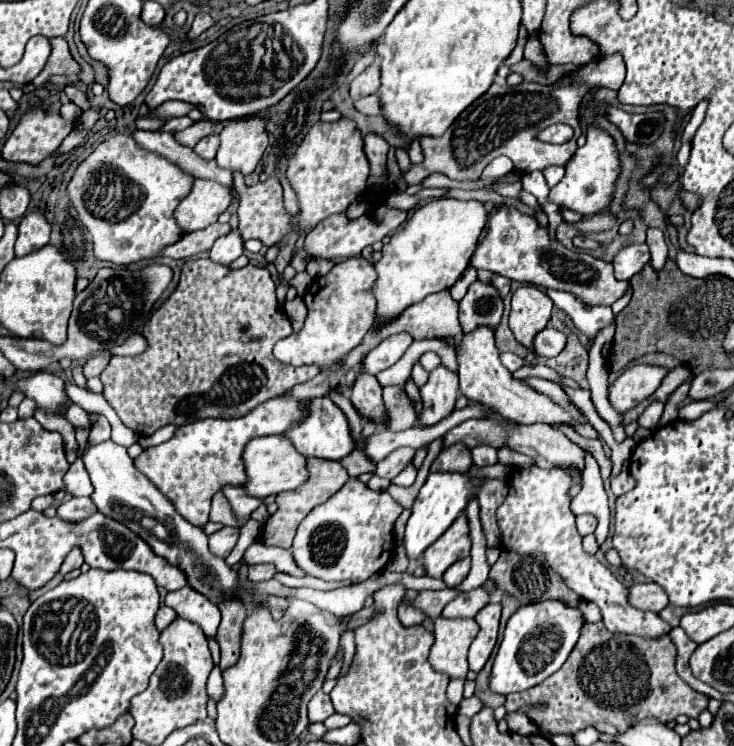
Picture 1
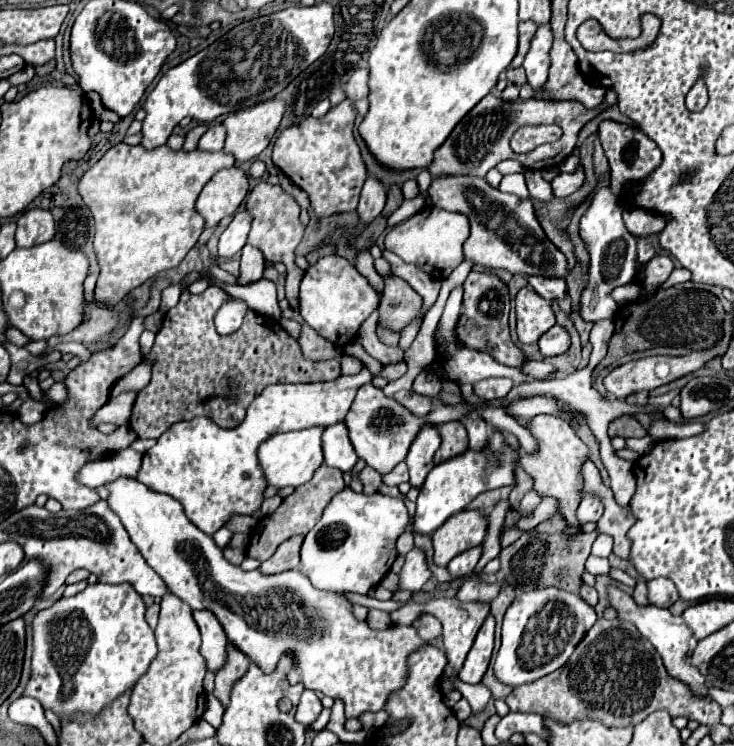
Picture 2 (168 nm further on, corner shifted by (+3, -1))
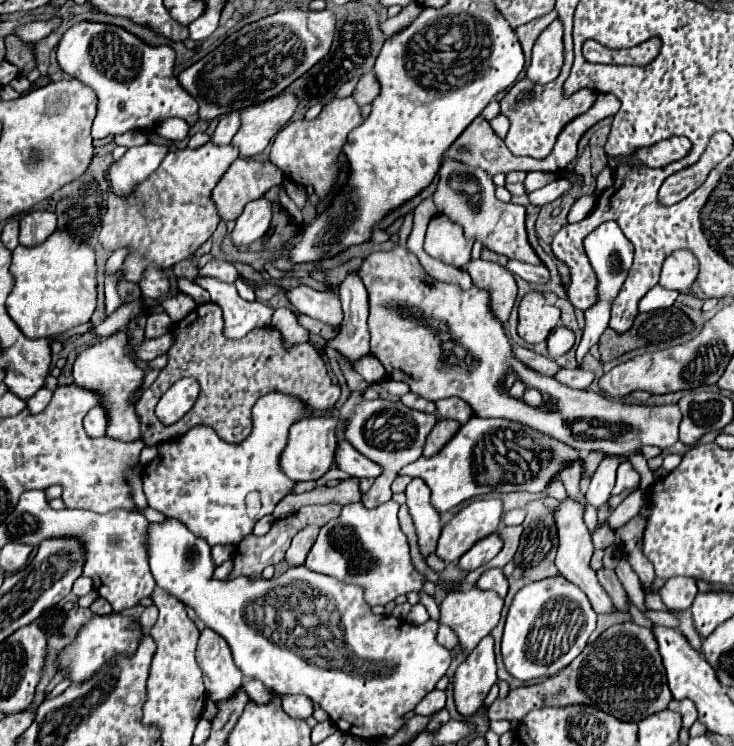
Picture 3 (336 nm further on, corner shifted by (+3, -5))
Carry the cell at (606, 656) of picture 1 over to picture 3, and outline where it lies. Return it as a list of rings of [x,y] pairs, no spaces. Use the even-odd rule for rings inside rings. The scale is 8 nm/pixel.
[[[632,621],[624,625],[612,625],[594,643],[586,645],[580,657],[576,657],[564,671],[544,679],[536,685],[512,689],[504,699],[496,699],[490,709],[490,721],[506,719],[520,721],[528,711],[540,707],[566,707],[566,705],[594,705],[622,721],[640,723],[646,715],[658,713],[672,701],[666,671],[658,653],[656,637],[650,629]]]

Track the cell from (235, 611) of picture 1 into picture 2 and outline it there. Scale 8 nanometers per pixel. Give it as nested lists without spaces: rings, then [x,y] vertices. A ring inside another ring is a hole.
[[[228,643],[228,659],[224,667],[220,667],[220,673],[216,673],[216,689],[214,689],[214,695],[222,701],[222,705],[228,703],[228,695],[234,681],[238,681],[246,673],[248,665],[250,665],[248,657],[240,653],[232,643]]]

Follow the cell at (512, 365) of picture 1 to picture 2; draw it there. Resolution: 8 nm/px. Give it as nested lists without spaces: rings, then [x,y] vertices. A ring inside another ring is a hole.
[[[528,359],[528,363],[524,363],[522,371],[528,373],[528,375],[532,375],[532,377],[544,379],[546,375],[550,375],[554,371],[554,367],[550,363],[544,363],[544,361],[532,361],[532,359]]]

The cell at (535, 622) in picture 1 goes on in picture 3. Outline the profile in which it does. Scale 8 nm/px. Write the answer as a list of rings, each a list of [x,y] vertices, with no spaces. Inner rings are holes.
[[[556,575],[528,583],[516,593],[506,617],[502,635],[504,665],[520,681],[556,675],[584,651],[594,627],[596,613],[588,597],[574,583],[568,583],[568,579]]]

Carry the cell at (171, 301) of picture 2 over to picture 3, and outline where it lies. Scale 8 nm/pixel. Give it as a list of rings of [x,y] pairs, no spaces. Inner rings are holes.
[[[210,259],[202,269],[200,275],[210,275],[216,277],[220,281],[226,283],[233,283],[238,277],[238,271],[233,263],[226,261],[226,259]]]

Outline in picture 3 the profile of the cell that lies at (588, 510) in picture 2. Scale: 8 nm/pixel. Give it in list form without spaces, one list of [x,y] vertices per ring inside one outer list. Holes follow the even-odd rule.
[[[604,457],[598,465],[598,469],[594,471],[592,479],[590,479],[590,487],[586,491],[586,501],[590,505],[594,505],[596,509],[600,505],[604,505],[610,499],[614,481],[616,481],[616,469],[622,461],[618,457]]]

